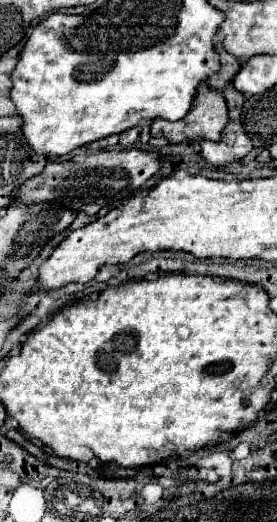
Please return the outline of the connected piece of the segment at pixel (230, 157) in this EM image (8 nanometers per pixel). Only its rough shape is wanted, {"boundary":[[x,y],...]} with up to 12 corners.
{"boundary":[[229,121],[219,141],[201,139],[207,163],[241,161],[253,143],[241,123]]}

